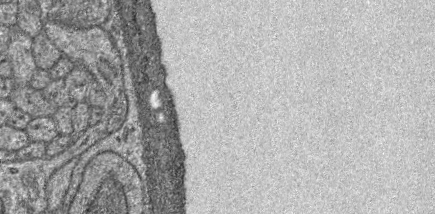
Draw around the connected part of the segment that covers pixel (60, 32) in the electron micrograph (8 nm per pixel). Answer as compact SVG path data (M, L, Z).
M54 21L45 22L43 32L62 56L69 58L76 66L85 68L99 84L105 94L105 105L102 107L103 118L99 123L107 124L114 103L123 92L121 59L108 33L101 26L76 28Z

